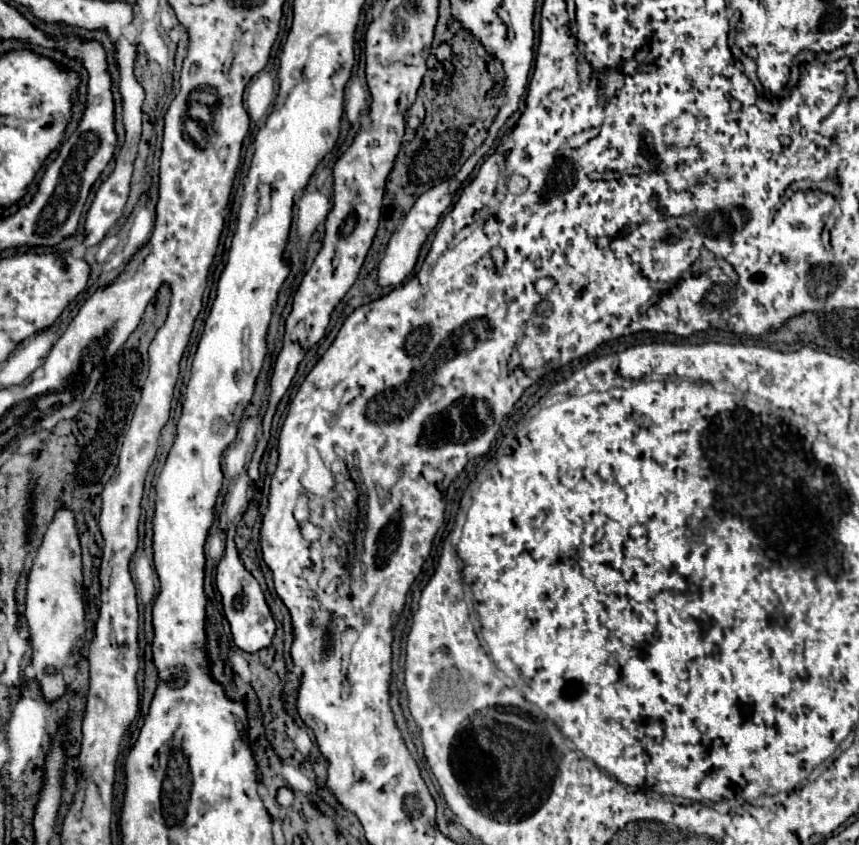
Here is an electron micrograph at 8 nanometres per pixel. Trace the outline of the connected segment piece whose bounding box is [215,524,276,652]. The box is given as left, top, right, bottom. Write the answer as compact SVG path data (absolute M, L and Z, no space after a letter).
M231 524L227 530L225 554L219 560L219 580L215 574L215 584L219 584L217 588L219 588L221 598L223 598L223 612L225 612L225 618L229 620L233 642L245 652L259 652L261 648L271 644L276 631L276 624L271 612L269 612L269 606L265 604L259 582L245 570L245 566L241 564L241 560L237 556L235 536L236 527L235 524Z

